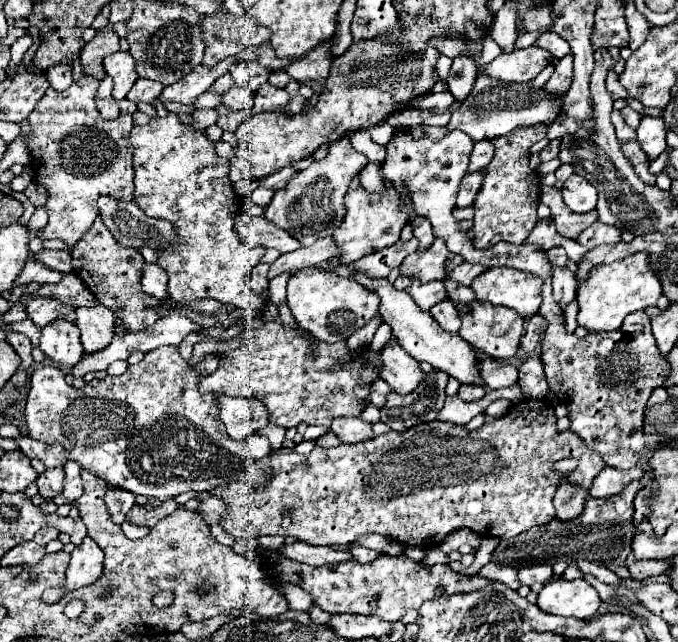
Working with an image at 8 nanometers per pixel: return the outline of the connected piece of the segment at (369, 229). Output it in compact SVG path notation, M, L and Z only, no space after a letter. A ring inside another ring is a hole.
M358 177L354 179L354 183L346 195L346 209L348 209L348 213L346 213L342 225L334 231L334 239L336 239L336 245L340 247L342 255L334 261L328 261L324 269L330 269L332 265L338 265L338 263L352 263L366 253L374 253L378 249L394 245L400 239L402 227L408 223L408 219L412 215L412 207L406 203L406 199L402 199L398 195L398 191L390 183L388 183L388 191L384 195L372 195L372 193L366 193L358 185Z

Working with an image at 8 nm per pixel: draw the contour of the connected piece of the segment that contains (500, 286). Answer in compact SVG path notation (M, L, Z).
M492 267L472 281L472 289L478 301L512 307L522 317L538 313L542 305L542 277L518 269Z

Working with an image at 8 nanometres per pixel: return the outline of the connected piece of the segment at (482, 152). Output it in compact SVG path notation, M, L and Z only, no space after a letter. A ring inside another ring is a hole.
M488 139L474 143L474 151L470 155L470 173L484 169L492 161L492 157L494 157L494 145Z

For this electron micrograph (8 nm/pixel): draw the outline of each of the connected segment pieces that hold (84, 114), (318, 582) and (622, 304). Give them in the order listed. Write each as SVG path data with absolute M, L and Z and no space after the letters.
M84 75L76 85L70 87L70 91L54 91L52 87L44 93L44 97L38 101L36 109L28 115L28 121L32 125L32 137L24 139L32 153L32 169L36 183L44 185L48 189L48 225L38 235L40 239L60 239L68 247L74 247L76 241L82 237L82 233L94 223L96 219L96 201L100 195L110 195L114 199L122 201L134 201L134 167L132 167L132 145L128 141L128 135L132 131L132 115L120 115L118 119L106 121L102 119L98 107L96 107L96 91L100 81L94 77Z
M380 555L370 563L358 563L356 559L338 563L308 567L294 563L292 559L282 557L276 563L276 573L282 581L300 585L308 591L316 605L328 613L360 613L360 615L378 615L382 621L396 623L408 609L418 609L424 601L436 599L440 595L470 593L474 589L484 589L488 579L475 575L465 575L452 571L448 565L424 567L418 561L408 559L406 555Z
M634 253L622 261L600 265L590 271L588 281L578 287L576 299L580 305L578 325L586 327L588 331L618 331L624 317L646 307L654 307L658 297L662 295L662 283L654 269L650 267L650 255Z

